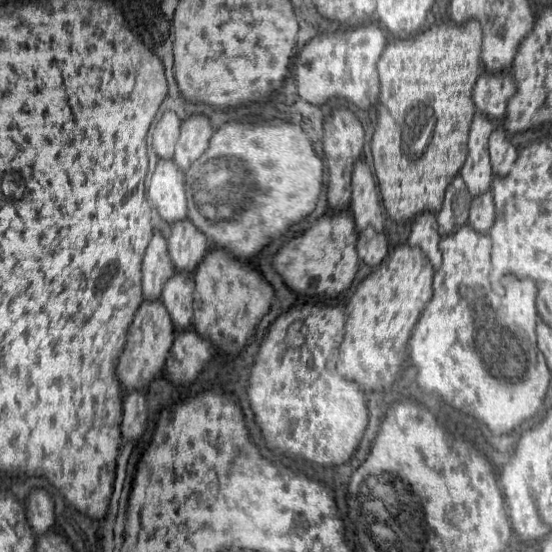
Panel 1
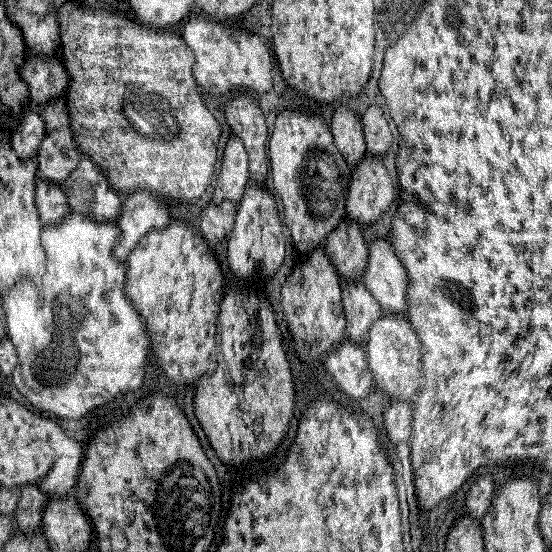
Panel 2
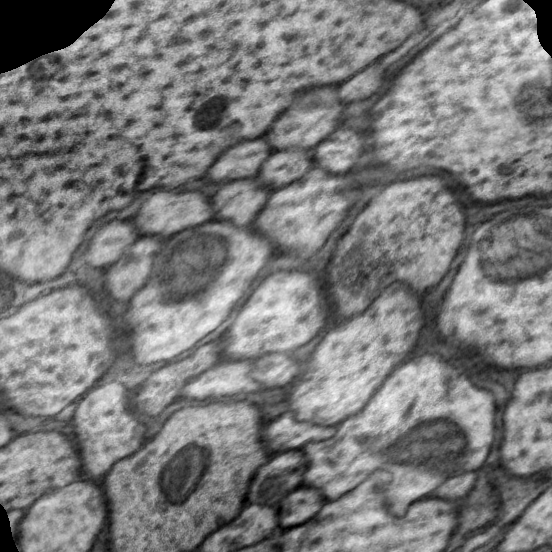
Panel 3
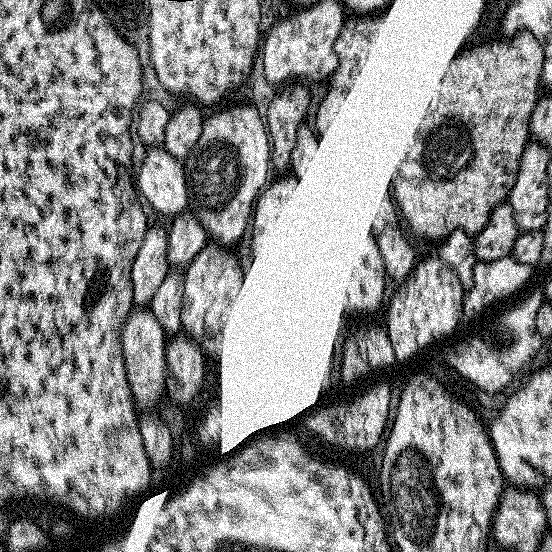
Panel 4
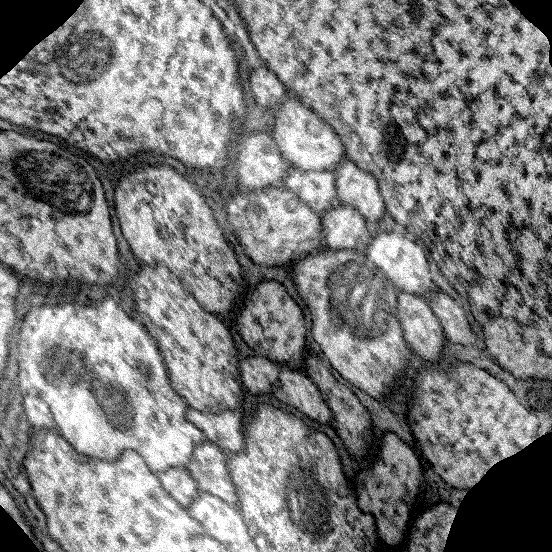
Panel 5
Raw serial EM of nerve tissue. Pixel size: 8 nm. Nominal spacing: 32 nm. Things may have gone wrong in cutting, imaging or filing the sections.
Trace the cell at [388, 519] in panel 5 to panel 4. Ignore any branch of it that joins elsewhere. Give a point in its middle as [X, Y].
[304, 44]

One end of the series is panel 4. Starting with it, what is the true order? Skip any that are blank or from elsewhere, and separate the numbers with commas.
4, 5, 2, 1, 3

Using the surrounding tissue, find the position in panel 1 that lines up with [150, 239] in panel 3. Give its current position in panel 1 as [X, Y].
[179, 167]

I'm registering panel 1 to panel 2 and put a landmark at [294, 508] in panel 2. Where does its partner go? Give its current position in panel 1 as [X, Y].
[251, 497]

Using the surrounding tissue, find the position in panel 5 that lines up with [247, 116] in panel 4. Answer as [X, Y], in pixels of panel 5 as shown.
[377, 383]

